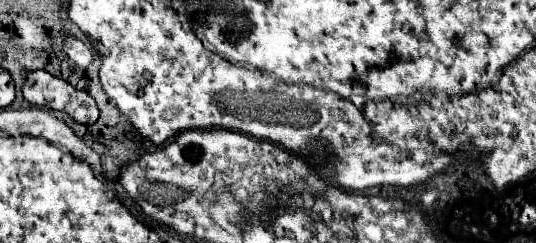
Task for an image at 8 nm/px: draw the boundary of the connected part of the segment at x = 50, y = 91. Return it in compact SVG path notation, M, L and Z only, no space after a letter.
M46 70L30 72L22 86L22 94L30 104L66 112L80 124L94 124L98 120L98 106L90 94L76 90L66 80Z

